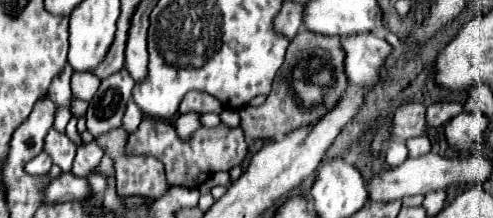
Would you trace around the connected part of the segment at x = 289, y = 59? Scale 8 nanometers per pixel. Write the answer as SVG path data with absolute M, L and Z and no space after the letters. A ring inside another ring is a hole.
M306 28L294 36L286 50L286 58L278 76L274 80L274 90L266 98L266 102L258 108L242 108L240 110L240 128L246 138L252 140L276 140L294 128L308 126L320 120L322 114L330 112L330 108L338 102L346 88L346 76L342 72L342 52L338 38L314 34ZM320 48L320 54L312 54Z

